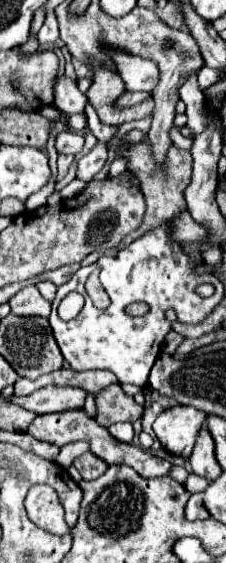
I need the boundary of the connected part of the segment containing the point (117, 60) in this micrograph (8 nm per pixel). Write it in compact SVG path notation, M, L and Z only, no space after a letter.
M100 42L102 50L106 56L112 58L120 78L126 84L126 90L144 90L144 92L152 92L154 86L160 80L160 74L156 74L156 62L154 60L146 60L140 58L136 54L130 54L122 48L114 48L114 46L106 46L104 42Z

